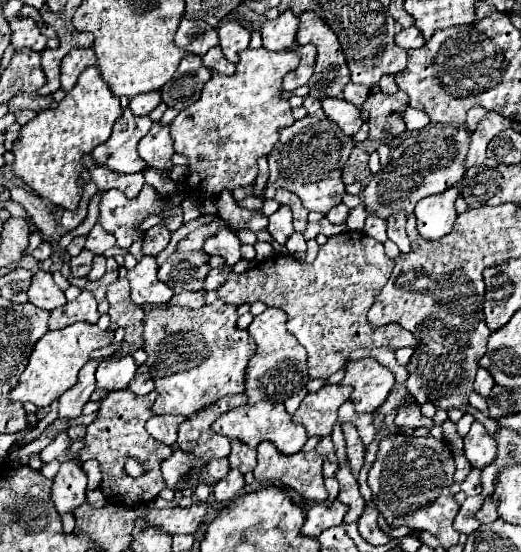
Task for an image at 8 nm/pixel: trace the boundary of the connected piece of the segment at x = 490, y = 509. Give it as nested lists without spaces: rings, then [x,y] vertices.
[[[488,497],[484,503],[482,503],[482,507],[478,509],[478,513],[474,515],[480,523],[490,523],[490,521],[494,521],[494,519],[498,519],[498,513],[496,513],[496,503]]]

